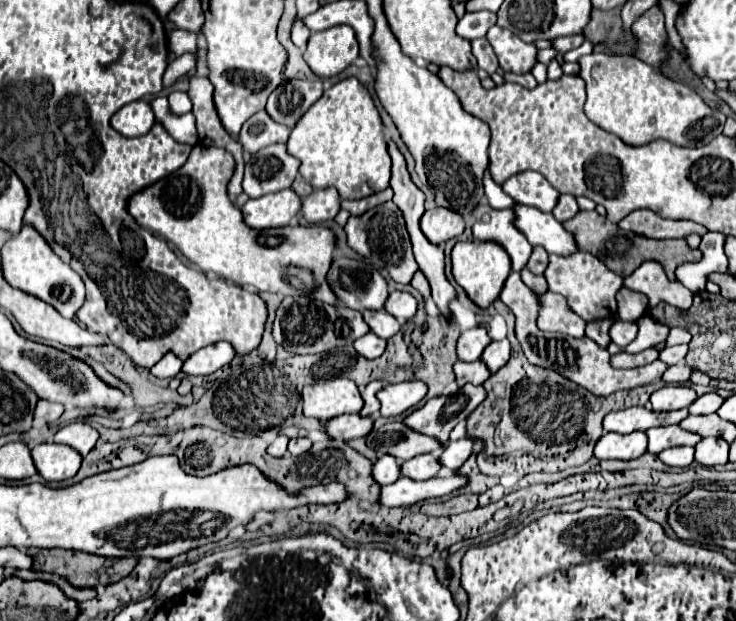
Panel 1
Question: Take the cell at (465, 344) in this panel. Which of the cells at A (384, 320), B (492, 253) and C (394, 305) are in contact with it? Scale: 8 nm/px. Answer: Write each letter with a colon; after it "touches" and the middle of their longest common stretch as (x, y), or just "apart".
A: apart
B: apart
C: apart

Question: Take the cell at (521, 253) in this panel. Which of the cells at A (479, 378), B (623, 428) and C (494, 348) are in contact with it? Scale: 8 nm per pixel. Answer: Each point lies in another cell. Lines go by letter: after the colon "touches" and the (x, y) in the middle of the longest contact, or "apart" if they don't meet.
A: apart
B: apart
C: apart

